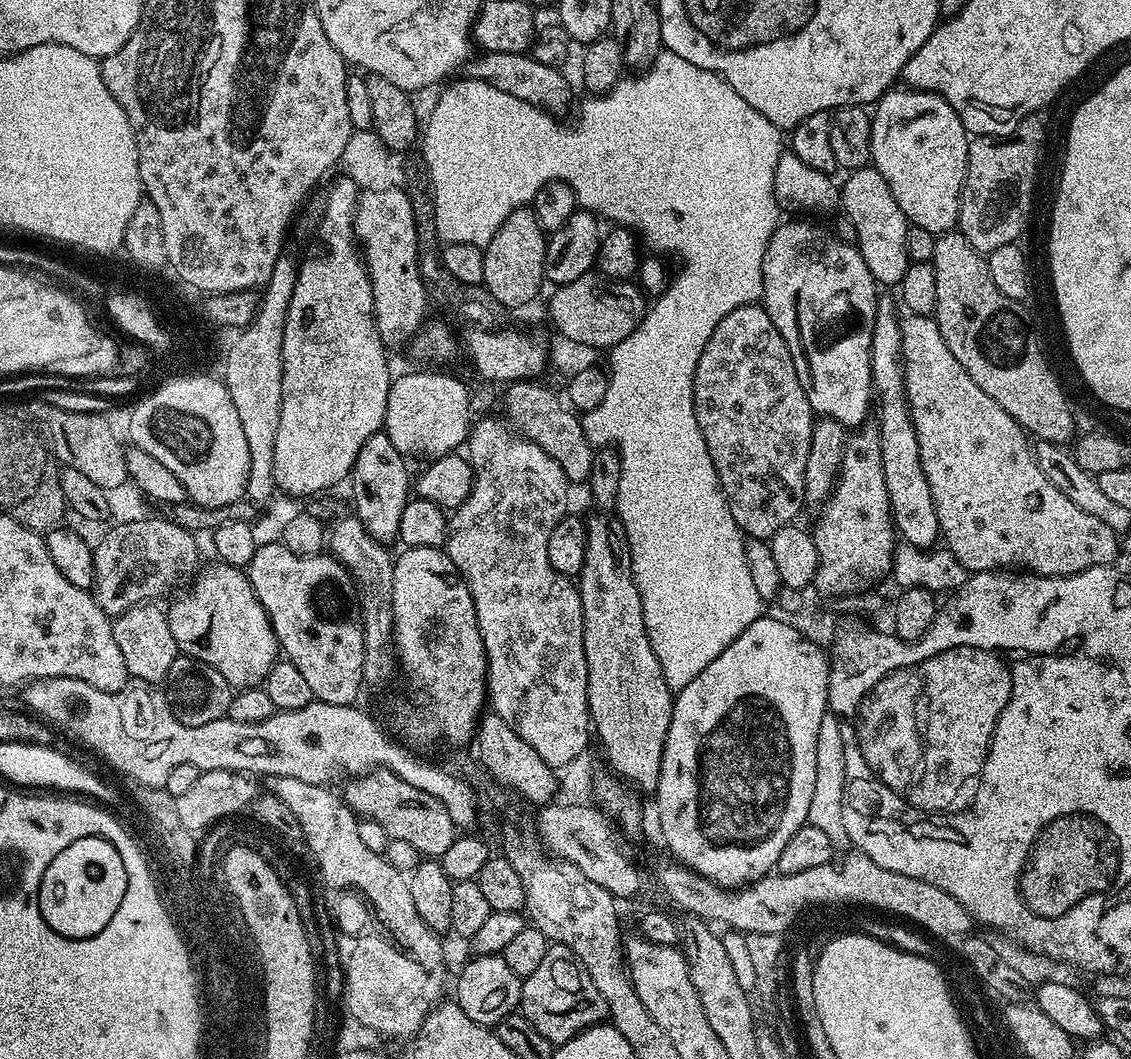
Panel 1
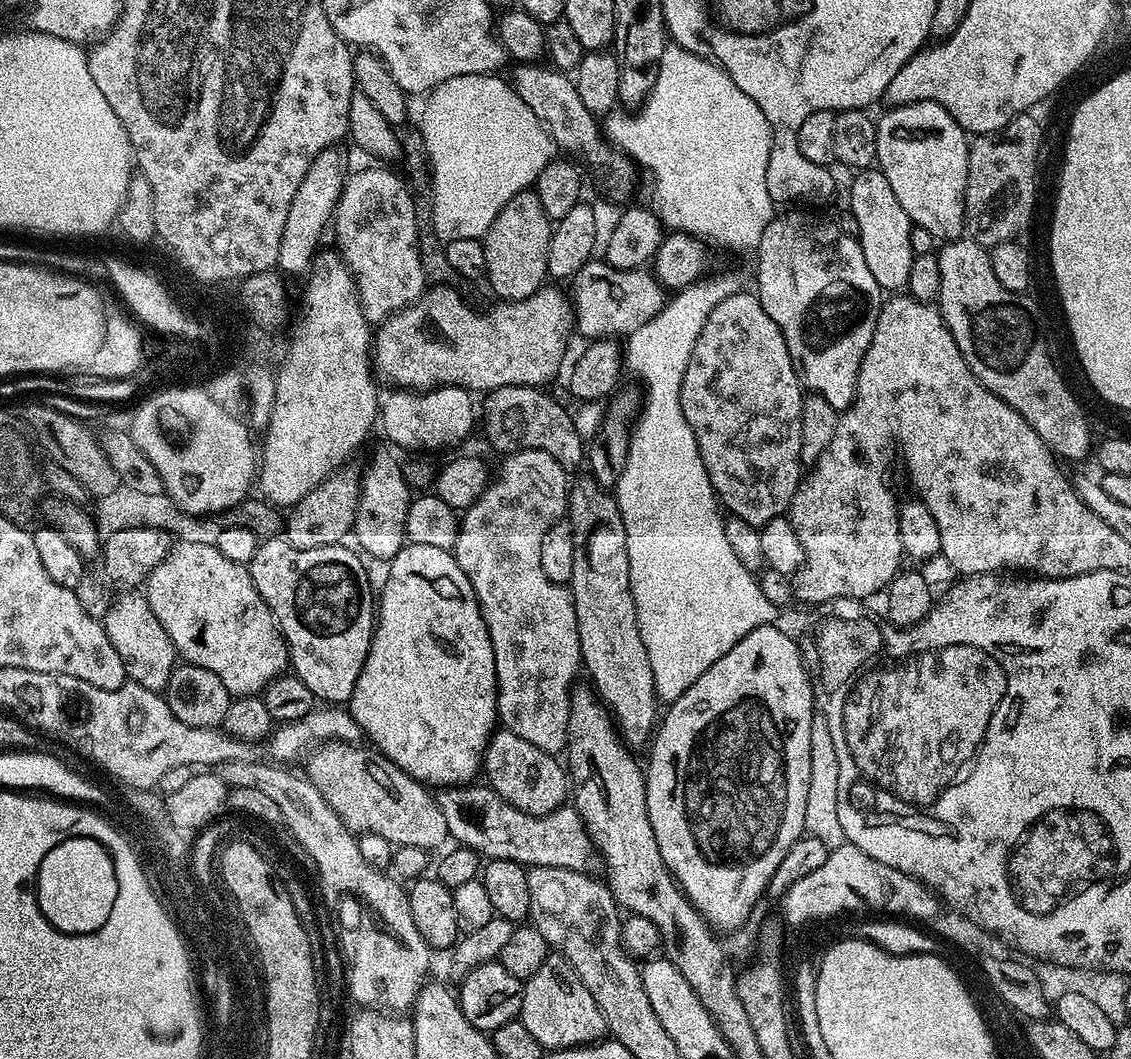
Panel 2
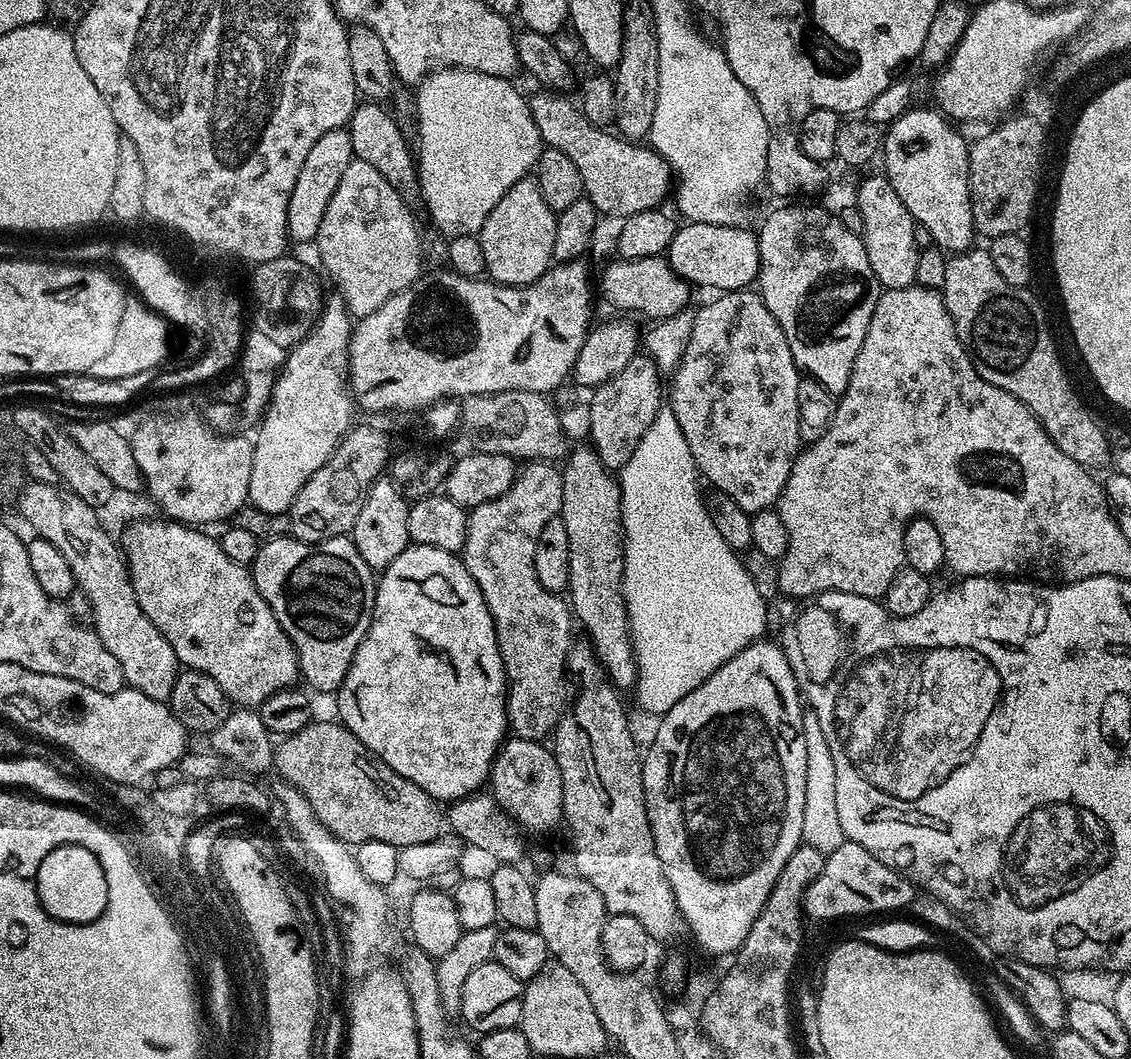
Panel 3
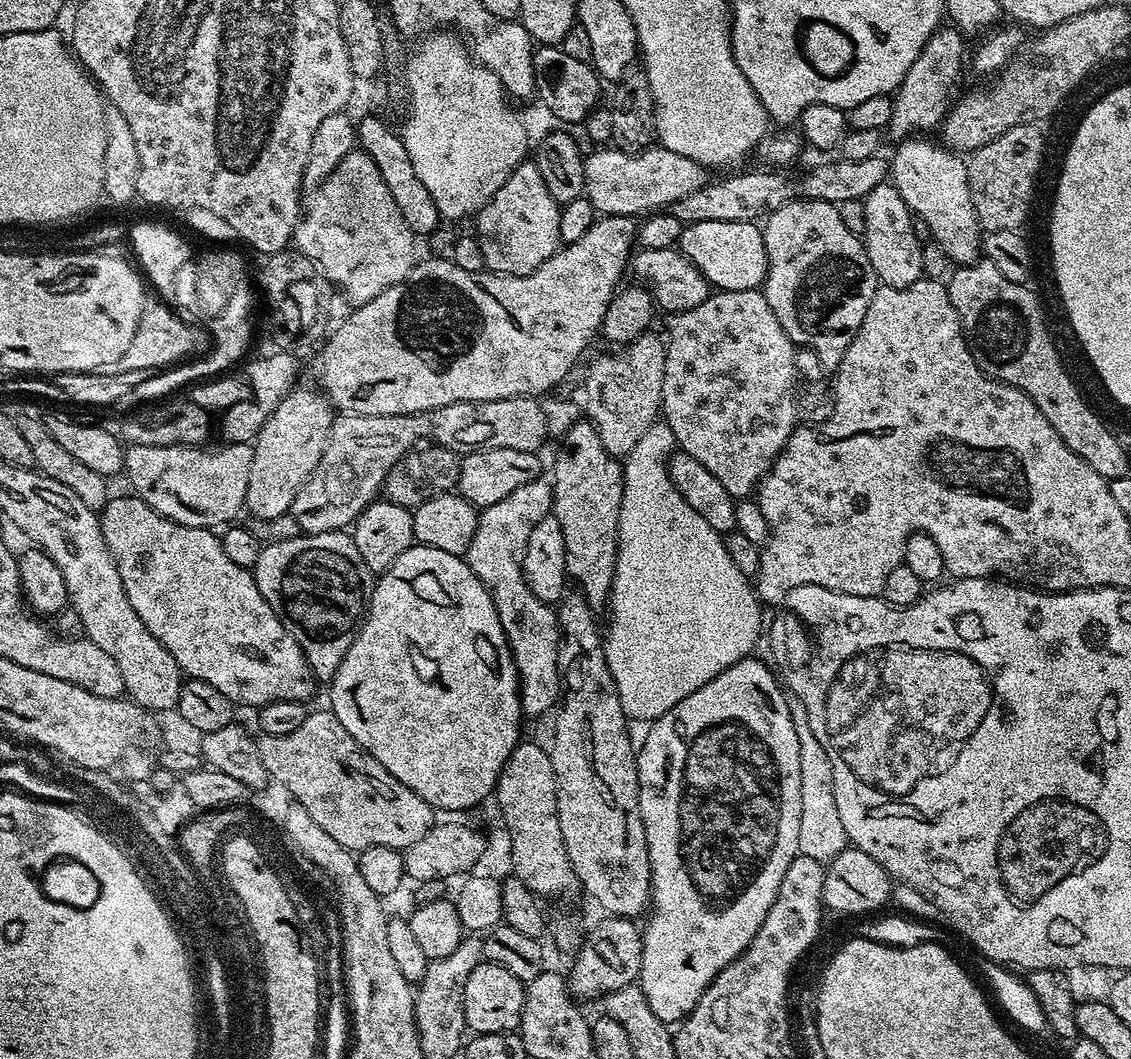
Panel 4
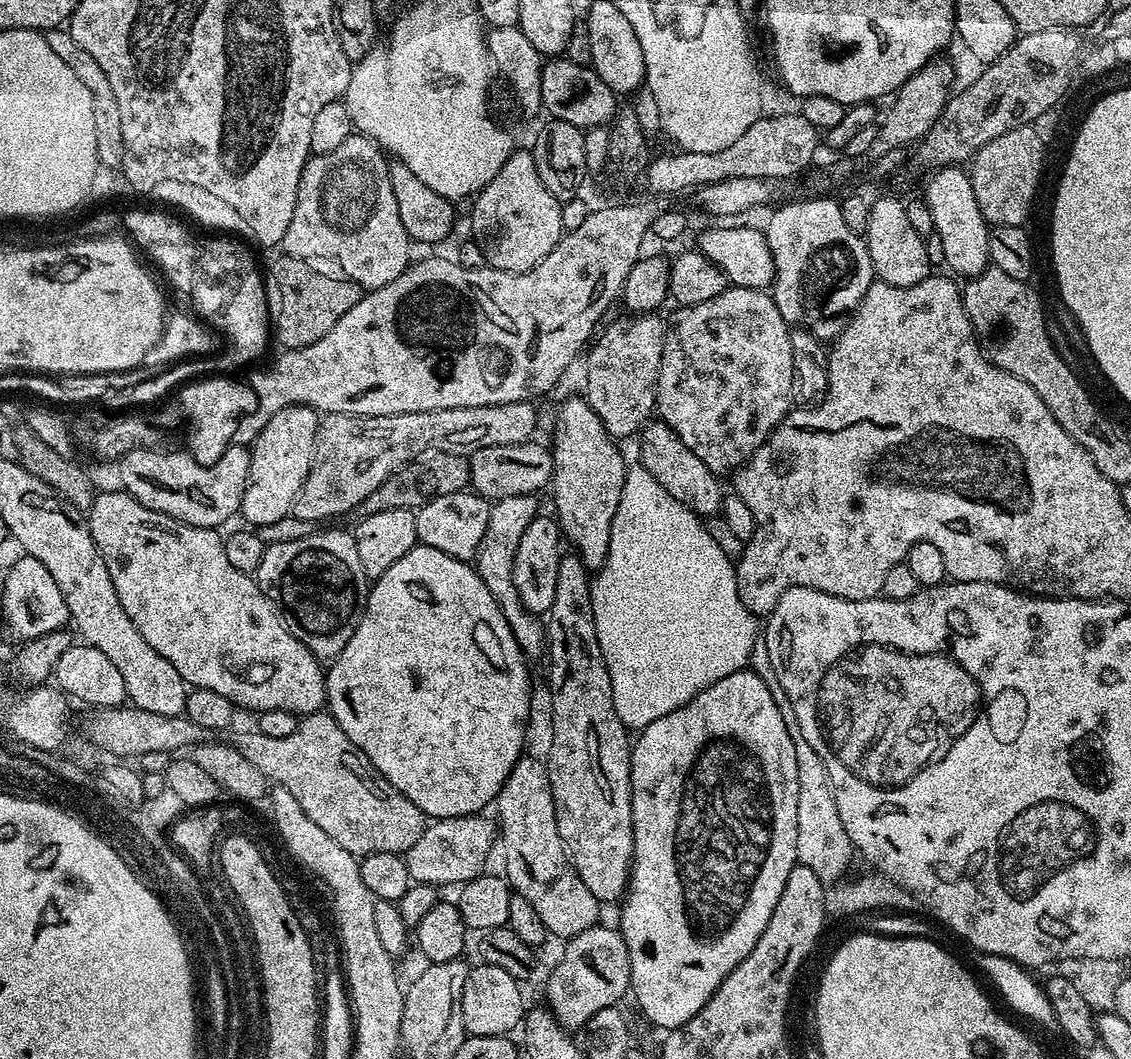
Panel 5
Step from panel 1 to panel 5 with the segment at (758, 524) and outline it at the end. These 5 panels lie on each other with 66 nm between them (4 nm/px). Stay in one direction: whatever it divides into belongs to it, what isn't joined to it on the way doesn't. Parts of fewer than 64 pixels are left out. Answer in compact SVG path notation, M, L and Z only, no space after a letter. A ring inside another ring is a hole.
M729 286L717 297L710 298L706 302L698 302L697 305L681 307L678 312L672 316L672 325L667 325L664 338L664 349L662 350L662 366L658 370L658 390L656 391L656 412L661 416L663 423L668 424L706 462L710 471L723 474L731 473L733 470L741 467L749 459L751 453L755 452L761 444L767 440L768 435L780 425L784 417L788 415L793 407L792 397L792 376L794 375L794 358L790 350L790 326L782 318L778 310L776 301L772 299L767 291L758 289L746 289L735 286Z

